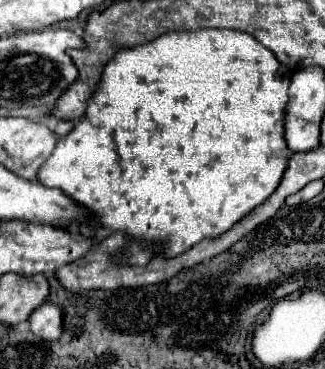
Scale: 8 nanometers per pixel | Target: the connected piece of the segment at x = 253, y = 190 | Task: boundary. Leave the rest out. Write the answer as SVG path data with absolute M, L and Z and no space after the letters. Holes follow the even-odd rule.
M179 30L179 32L165 32L153 42L147 42L143 46L123 48L119 50L103 68L101 80L91 94L83 120L75 122L73 130L61 138L51 154L47 158L47 164L39 168L37 180L47 188L59 188L69 196L73 202L83 204L87 212L91 212L91 220L87 226L91 230L107 228L111 232L125 232L129 236L129 246L121 254L121 258L115 258L117 264L129 264L129 266L145 266L155 254L163 256L177 256L187 252L191 246L195 246L203 238L215 238L221 232L227 232L237 220L241 220L251 208L259 206L277 186L279 178L283 178L283 172L287 168L287 156L285 156L285 138L283 138L283 118L285 118L285 106L287 106L287 88L291 80L291 70L287 70L283 64L277 62L271 50L263 48L253 36L239 32L239 30ZM141 242L151 244L163 244L163 250L155 250L153 246L141 246Z

